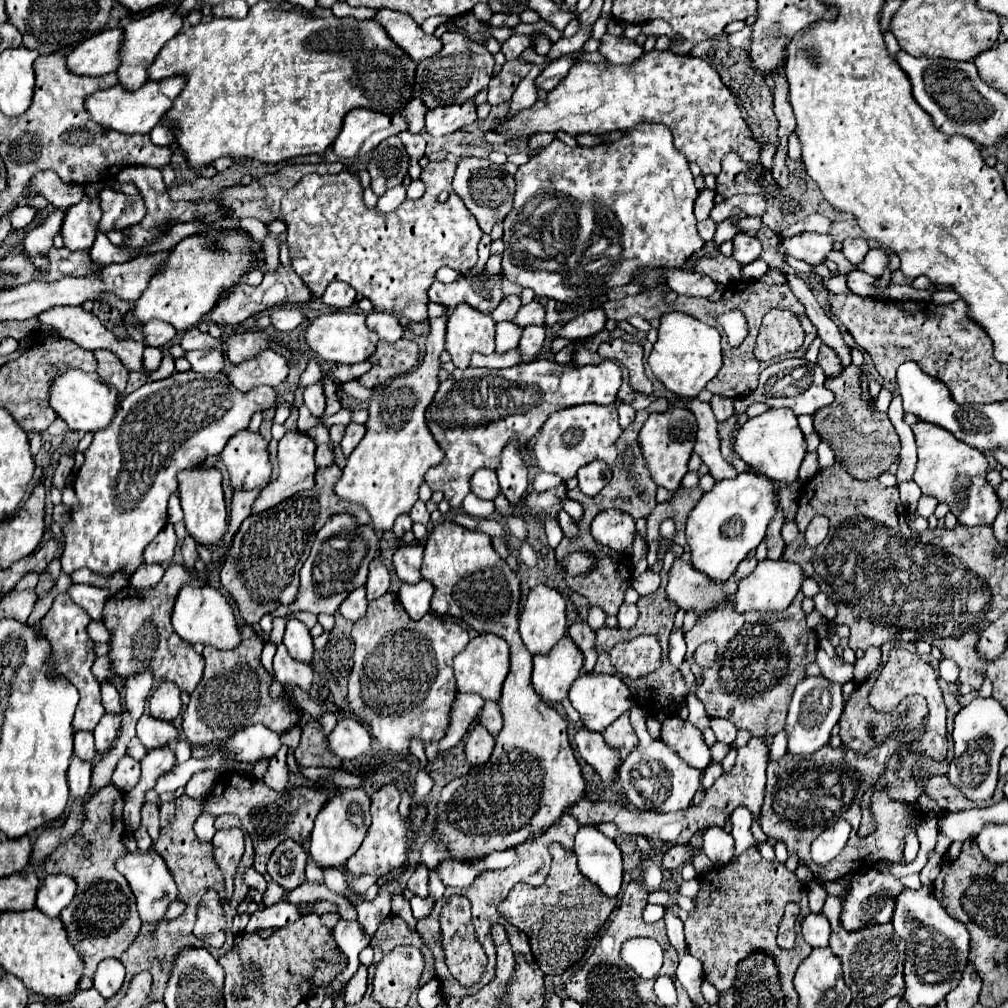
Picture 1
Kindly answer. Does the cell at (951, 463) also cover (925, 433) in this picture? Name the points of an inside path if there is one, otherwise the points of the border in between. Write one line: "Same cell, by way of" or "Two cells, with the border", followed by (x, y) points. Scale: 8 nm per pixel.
Same cell, by way of (936, 449)

